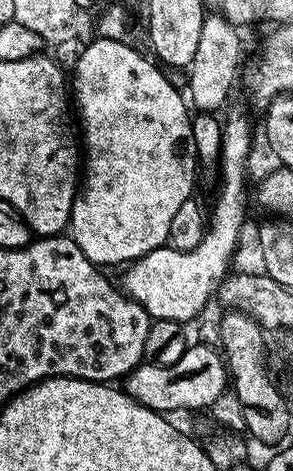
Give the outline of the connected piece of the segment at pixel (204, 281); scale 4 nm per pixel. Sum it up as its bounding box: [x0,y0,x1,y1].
[123,109,252,323]

